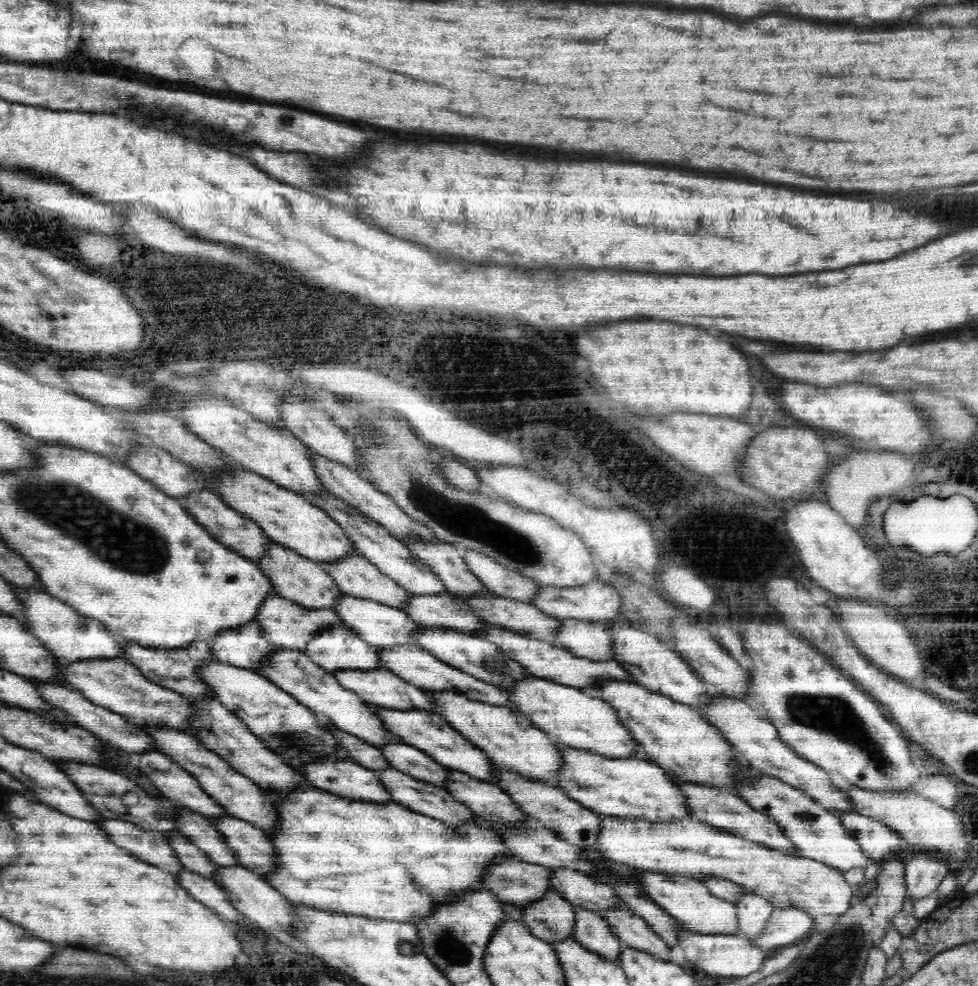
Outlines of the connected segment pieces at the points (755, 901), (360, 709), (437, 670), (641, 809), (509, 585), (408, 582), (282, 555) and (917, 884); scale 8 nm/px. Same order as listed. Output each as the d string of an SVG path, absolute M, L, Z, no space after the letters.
M744 889L744 896L736 904L739 934L746 939L756 940L775 909L768 899Z
M275 645L274 654L268 657L270 657L270 660L260 666L260 672L258 673L270 679L288 694L291 694L297 702L329 719L329 722L338 730L353 734L361 738L366 744L379 749L382 746L386 746L386 742L390 742L393 739L401 742L398 736L390 733L384 727L382 719L378 717L378 713L374 713L354 691L340 685L338 679L331 672L312 662L312 659L305 652Z
M398 644L392 648L377 648L380 653L380 661L384 663L385 668L392 671L395 675L403 678L406 682L429 690L430 692L457 692L465 696L468 700L477 700L484 704L494 706L505 706L517 710L510 701L510 695L502 689L496 688L483 680L478 680L470 676L467 672L462 672L459 668L441 662L435 658L430 651L416 644Z
M558 746L562 753L559 782L570 798L599 815L670 822L692 817L682 789L670 781L665 770L646 758L606 758L587 750Z
M468 550L464 556L469 572L476 576L492 594L532 605L539 592L539 585L530 578L509 570L493 558Z
M311 494L303 495L308 502L322 509L346 531L350 543L354 546L356 552L364 555L372 564L375 564L378 569L389 578L392 578L399 586L402 586L408 593L414 595L437 596L444 595L446 588L442 580L424 563L418 561L410 553L410 549L394 538L384 526L370 520L365 514L356 510L354 506L347 504L346 501L336 497L335 495L322 494L322 496L311 496Z
M274 541L266 548L266 556L256 560L256 565L273 583L273 591L278 597L286 598L292 603L306 609L331 609L337 606L343 594L333 579L324 570L321 563L300 556L291 548L284 547Z
M912 850L906 858L904 880L906 896L912 903L918 903L921 898L937 892L940 882L950 871L947 860L933 858L929 852Z

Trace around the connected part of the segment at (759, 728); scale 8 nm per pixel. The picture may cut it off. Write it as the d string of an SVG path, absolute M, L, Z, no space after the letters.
M721 693L713 694L712 702L706 706L703 713L706 720L718 728L722 737L732 745L742 765L749 765L755 770L785 782L788 786L801 790L808 798L815 800L830 813L855 812L846 791L837 788L824 769L794 752L791 745L780 739L778 730L768 719L762 720L758 717L754 706L747 700L730 698Z

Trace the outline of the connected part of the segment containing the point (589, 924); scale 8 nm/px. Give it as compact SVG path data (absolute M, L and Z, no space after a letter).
M575 906L576 924L574 924L575 941L582 948L599 954L610 962L617 962L620 958L621 944L610 930L608 919L600 917L581 906Z

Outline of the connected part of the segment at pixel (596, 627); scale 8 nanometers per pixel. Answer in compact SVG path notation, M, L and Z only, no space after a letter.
M562 619L558 628L556 643L579 658L592 661L614 659L612 631L606 623L594 621Z

